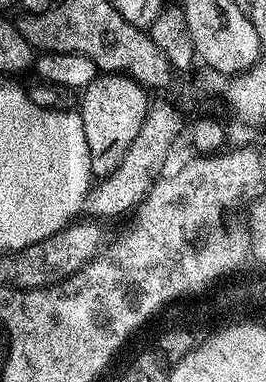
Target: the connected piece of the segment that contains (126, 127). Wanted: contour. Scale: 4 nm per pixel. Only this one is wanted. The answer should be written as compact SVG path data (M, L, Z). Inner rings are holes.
M105 73L96 75L81 95L83 106L78 106L77 112L85 127L91 175L95 179L104 179L121 167L125 153L132 146L133 139L137 139L137 131L141 131L141 123L145 123L149 112L149 93L131 77L124 77L122 73Z

